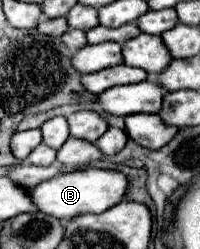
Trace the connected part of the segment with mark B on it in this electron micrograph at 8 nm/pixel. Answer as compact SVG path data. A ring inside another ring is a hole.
M84 168L70 174L60 174L58 178L50 178L48 182L40 182L30 190L30 196L40 212L52 214L58 220L72 220L82 214L98 214L116 204L120 204L126 196L128 180L120 170L96 170Z

